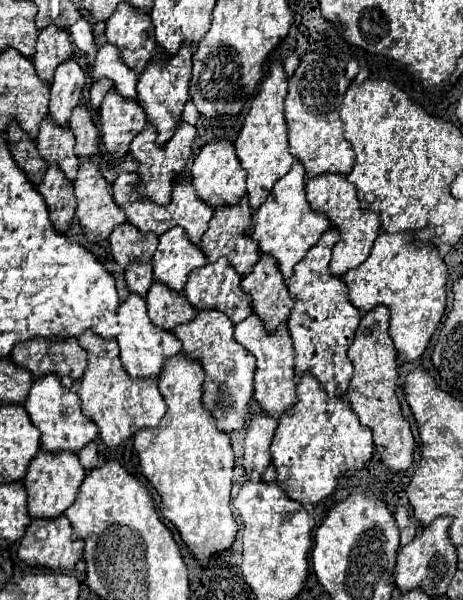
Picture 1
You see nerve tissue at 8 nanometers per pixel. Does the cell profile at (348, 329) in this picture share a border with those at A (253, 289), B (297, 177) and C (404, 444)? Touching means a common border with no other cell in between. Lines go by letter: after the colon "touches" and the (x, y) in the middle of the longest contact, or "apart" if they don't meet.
A: touches (291, 297)
B: touches (306, 252)
C: touches (348, 355)

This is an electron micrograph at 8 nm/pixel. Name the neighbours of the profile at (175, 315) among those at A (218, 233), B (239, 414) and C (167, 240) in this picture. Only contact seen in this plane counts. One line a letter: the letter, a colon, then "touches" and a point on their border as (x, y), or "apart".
A: apart
B: touches (186, 322)
C: touches (167, 286)

